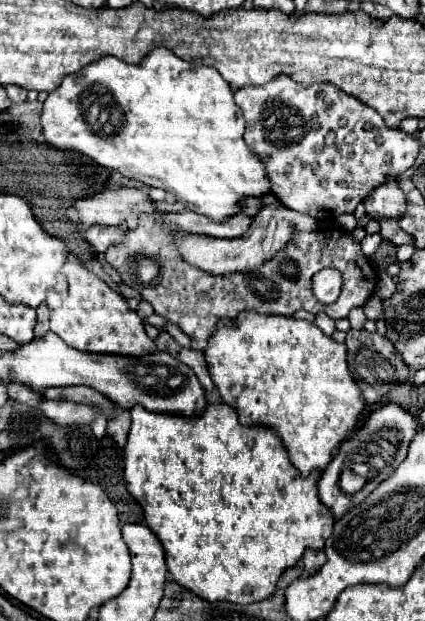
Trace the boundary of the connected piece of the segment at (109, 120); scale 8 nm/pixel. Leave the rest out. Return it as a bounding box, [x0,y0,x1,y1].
[41,48,271,222]

